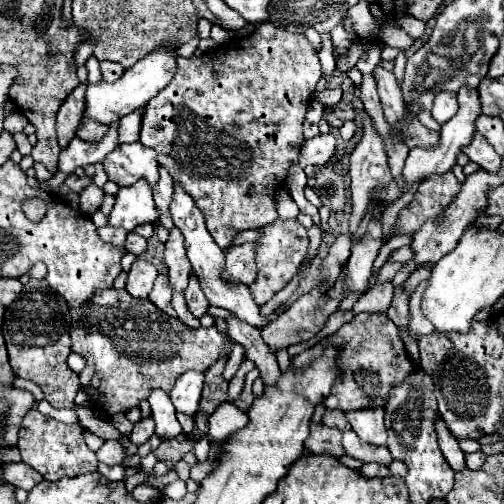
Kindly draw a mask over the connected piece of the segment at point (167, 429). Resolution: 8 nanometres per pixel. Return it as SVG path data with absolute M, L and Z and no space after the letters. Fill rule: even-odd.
M152 389L148 403L152 407L152 417L156 421L156 433L162 439L170 439L170 437L176 437L178 433L182 433L182 427L176 419L176 409L166 391Z

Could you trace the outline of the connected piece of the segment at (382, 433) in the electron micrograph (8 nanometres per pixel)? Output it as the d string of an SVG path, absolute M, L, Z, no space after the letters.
M358 409L346 413L348 423L356 435L372 445L386 445L386 427L384 427L384 409Z

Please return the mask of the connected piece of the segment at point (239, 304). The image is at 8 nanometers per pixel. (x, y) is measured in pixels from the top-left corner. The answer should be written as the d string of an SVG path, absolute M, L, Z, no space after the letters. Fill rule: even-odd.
M174 185L174 195L172 195L172 203L170 203L170 215L172 215L172 221L174 225L182 231L184 239L186 239L186 251L188 251L188 259L192 263L192 269L194 273L198 275L200 279L200 287L206 295L206 299L210 301L210 305L214 307L222 307L222 309L228 309L232 311L238 319L246 321L246 323L252 323L254 327L264 327L266 325L266 317L262 317L258 313L258 305L252 301L252 295L250 295L250 289L242 283L230 283L226 281L224 277L224 253L222 249L212 241L208 229L206 229L206 223L204 223L204 215L202 211L196 207L194 199L180 187L180 185Z

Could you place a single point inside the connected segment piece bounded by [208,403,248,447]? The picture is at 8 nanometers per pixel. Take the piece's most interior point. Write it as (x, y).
(226, 419)

